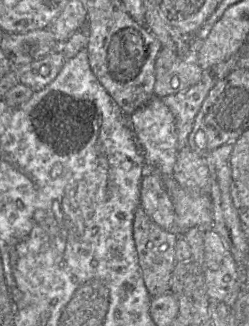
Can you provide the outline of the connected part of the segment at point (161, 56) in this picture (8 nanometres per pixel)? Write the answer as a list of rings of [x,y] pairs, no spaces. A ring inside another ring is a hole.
[[[191,37],[190,53],[180,57],[169,48],[162,47],[155,62],[154,95],[162,98],[197,84],[203,69],[197,62],[201,39]]]

